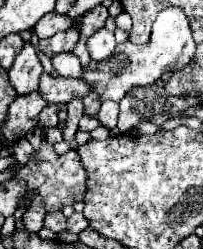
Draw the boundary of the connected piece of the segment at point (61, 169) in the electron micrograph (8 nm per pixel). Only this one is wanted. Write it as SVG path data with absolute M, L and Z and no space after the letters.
M46 140L40 146L40 152L36 154L36 160L28 160L26 166L22 166L16 174L16 178L22 178L28 182L28 192L32 194L34 190L42 196L46 204L46 212L56 212L62 210L64 206L72 206L74 202L84 200L86 194L86 170L82 168L82 162L74 150L70 150L64 156L58 156Z

